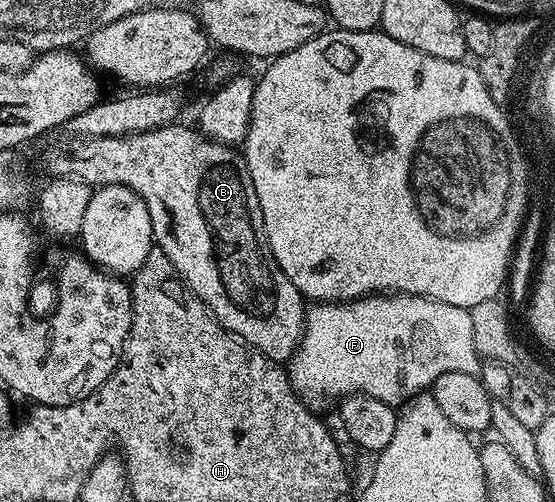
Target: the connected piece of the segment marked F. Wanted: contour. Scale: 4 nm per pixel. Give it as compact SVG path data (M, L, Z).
M389 293L386 295L368 295L358 297L356 301L336 301L334 303L315 303L306 310L303 319L303 337L299 341L299 346L295 348L295 354L291 356L289 364L286 366L287 376L291 378L291 385L295 392L304 399L311 397L335 397L342 399L349 397L353 393L364 393L373 399L381 399L381 403L389 403L396 407L402 406L411 400L418 393L430 390L436 379L445 375L448 371L465 371L466 373L478 374L481 358L473 343L473 319L469 309L453 307L453 303L441 303L428 297L418 297L412 293Z

